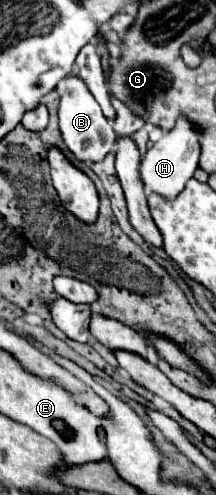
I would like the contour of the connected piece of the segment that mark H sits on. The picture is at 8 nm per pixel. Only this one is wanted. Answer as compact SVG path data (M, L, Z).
M178 119L174 129L168 131L158 143L154 143L142 157L140 179L146 191L156 193L168 201L176 199L184 191L188 179L198 169L198 159L200 159L200 143L196 137L196 129L186 119Z

